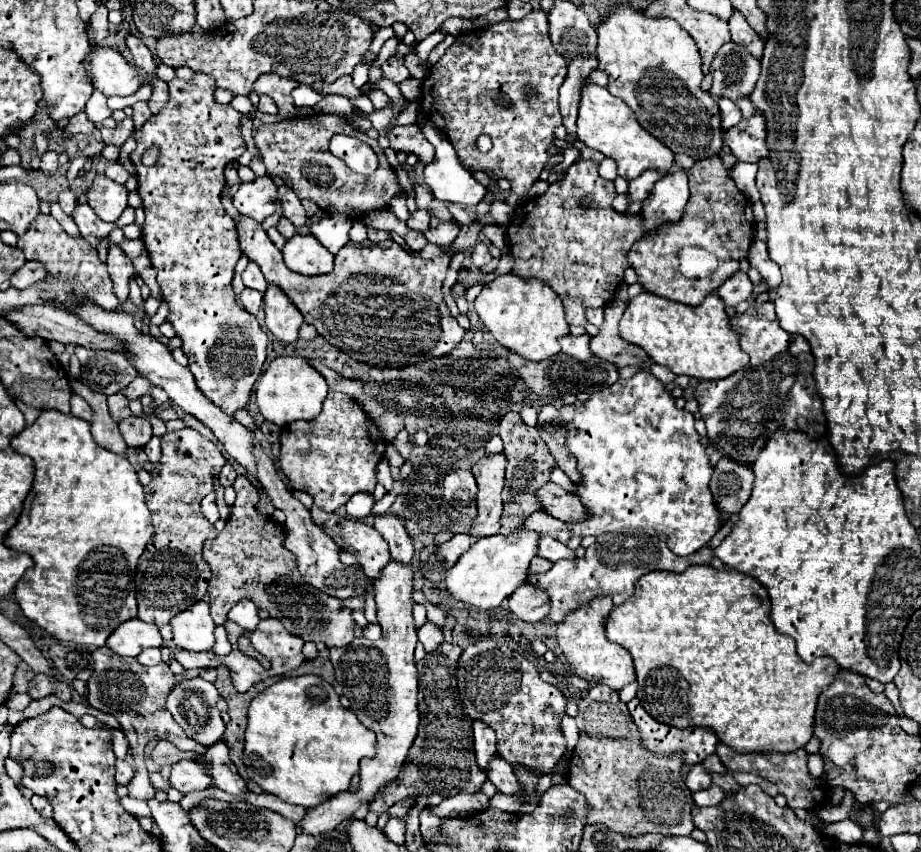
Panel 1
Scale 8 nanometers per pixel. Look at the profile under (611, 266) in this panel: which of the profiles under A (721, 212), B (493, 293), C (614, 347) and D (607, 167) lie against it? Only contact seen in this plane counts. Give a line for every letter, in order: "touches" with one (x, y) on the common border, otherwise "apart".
A: touches (630, 249)
B: touches (551, 289)
C: touches (609, 300)
D: touches (601, 176)

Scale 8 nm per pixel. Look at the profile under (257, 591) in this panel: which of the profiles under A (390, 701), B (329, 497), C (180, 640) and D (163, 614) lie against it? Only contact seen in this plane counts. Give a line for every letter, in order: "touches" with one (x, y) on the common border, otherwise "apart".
A: touches (341, 647)
B: apart
C: touches (211, 615)
D: touches (206, 561)

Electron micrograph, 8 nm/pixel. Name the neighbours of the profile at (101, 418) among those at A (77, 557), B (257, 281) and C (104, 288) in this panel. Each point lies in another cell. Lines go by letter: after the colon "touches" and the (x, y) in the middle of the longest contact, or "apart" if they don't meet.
A: touches (100, 445)
B: apart
C: apart

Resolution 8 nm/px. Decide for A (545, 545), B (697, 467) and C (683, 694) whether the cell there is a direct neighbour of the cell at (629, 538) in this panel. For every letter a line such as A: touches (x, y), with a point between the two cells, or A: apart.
A: touches (565, 559)
B: touches (682, 555)
C: touches (658, 570)

